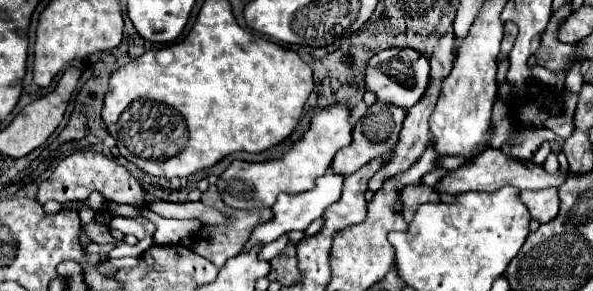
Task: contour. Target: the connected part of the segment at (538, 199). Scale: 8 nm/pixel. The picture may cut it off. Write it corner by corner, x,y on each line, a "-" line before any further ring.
541,189
541,191
521,191
519,199
527,205
533,219
539,223
551,221
559,211
559,199
555,189

